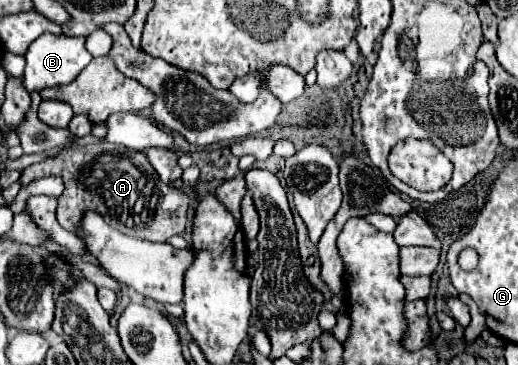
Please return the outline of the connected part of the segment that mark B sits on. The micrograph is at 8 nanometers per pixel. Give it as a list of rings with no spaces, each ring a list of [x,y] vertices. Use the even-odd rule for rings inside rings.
[[[44,32],[42,36],[38,36],[28,46],[24,56],[26,58],[26,72],[24,72],[26,90],[40,92],[40,88],[70,84],[70,80],[74,80],[74,76],[78,76],[78,72],[92,62],[92,54],[86,50],[84,42],[86,42],[84,36],[66,36],[66,34],[50,34],[50,32]]]

